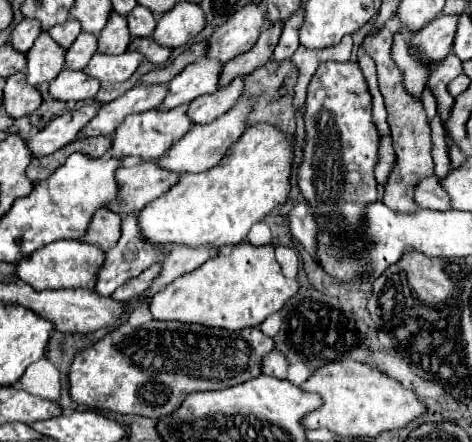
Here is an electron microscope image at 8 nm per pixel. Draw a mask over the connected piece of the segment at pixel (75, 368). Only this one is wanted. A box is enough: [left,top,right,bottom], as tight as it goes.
[70,321,286,419]

